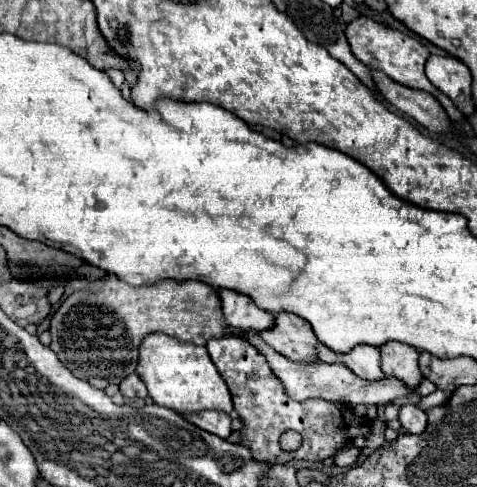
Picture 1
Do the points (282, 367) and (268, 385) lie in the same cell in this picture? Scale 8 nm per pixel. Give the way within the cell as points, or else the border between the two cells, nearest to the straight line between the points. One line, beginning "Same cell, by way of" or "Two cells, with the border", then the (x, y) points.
Two cells, with the border (251, 344), (257, 347), (266, 357), (269, 367), (273, 370), (274, 376), (278, 377), (278, 380), (284, 385), (287, 395), (298, 402), (307, 400)

